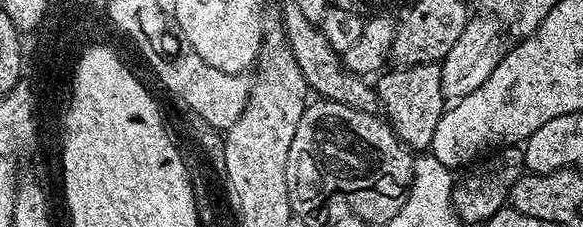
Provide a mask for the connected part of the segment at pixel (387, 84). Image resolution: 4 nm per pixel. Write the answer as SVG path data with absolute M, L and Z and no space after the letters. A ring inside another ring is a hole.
M427 62L418 66L389 68L377 80L378 82L375 82L377 101L389 127L410 151L428 151L433 145L435 127L447 109L447 99L441 87L440 65L436 62Z

